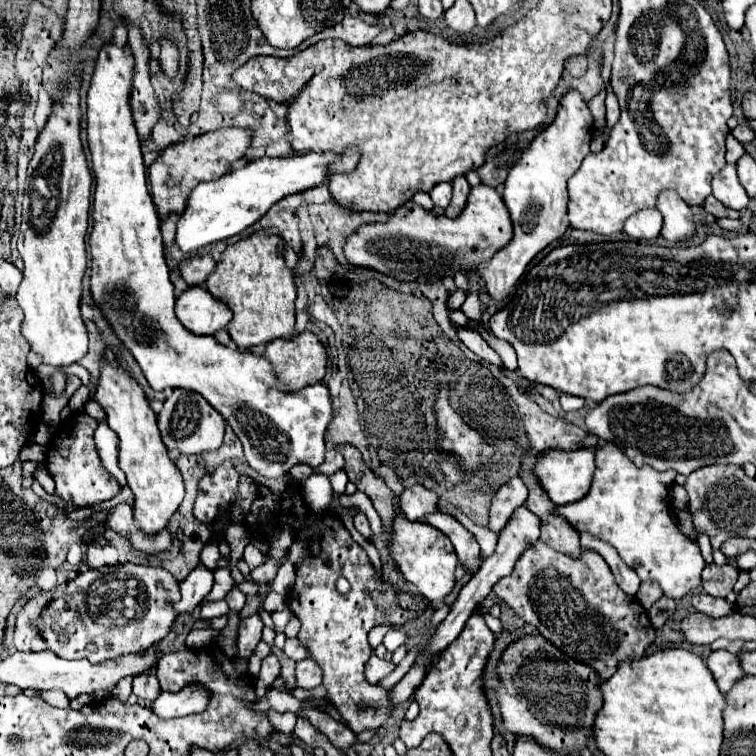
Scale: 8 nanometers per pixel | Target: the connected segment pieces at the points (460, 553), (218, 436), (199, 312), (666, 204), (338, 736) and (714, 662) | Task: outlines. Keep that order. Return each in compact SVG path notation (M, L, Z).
M436 512L430 518L426 518L424 522L432 524L434 528L438 528L440 532L444 532L450 538L454 552L458 556L458 562L466 572L472 572L472 574L478 572L478 568L482 564L480 546L478 546L476 538L456 518L442 514L442 512Z
M172 390L172 394L164 400L162 412L158 414L158 428L166 448L182 454L202 454L206 450L220 448L224 424L224 418L200 394L190 394L190 390Z
M190 286L176 300L176 316L194 334L214 334L226 328L232 312L204 286Z
M662 190L662 194L658 194L656 208L664 216L664 226L660 232L664 240L676 244L696 232L696 224L694 224L690 206L678 194L674 194L674 190Z
M302 710L300 716L310 718L310 722L312 722L314 726L318 726L318 728L330 738L330 742L332 742L334 746L338 746L338 748L342 748L342 750L346 750L348 746L352 746L352 742L356 742L356 734L354 734L350 728L342 726L342 724L336 722L332 716L324 714L324 712L320 712L320 710Z
M728 650L712 652L708 656L706 664L708 664L708 668L710 668L710 672L712 672L712 676L714 676L722 694L726 694L734 686L734 682L744 676L740 662L738 662L738 656L730 654Z

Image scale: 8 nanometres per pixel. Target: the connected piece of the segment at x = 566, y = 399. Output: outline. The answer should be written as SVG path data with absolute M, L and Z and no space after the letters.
M560 394L560 404L562 404L564 410L578 410L586 402L584 402L584 398L578 398L578 396L572 396L572 394Z

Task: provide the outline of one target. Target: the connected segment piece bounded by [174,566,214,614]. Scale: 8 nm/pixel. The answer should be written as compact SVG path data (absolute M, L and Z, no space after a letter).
M196 566L182 582L180 582L180 592L182 598L178 604L174 604L174 610L178 614L182 612L192 612L202 600L204 596L212 590L214 584L214 576L212 570L208 570L206 566Z

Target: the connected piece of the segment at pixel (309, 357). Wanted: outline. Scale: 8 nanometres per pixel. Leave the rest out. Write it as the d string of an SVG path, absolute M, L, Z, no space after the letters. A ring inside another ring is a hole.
M304 330L302 334L294 336L294 338L276 338L274 342L270 342L266 346L264 356L270 360L274 372L278 374L278 378L286 384L288 390L300 390L304 386L322 382L324 374L326 374L326 364L328 364L328 354L324 344L318 340L318 336L310 330Z

